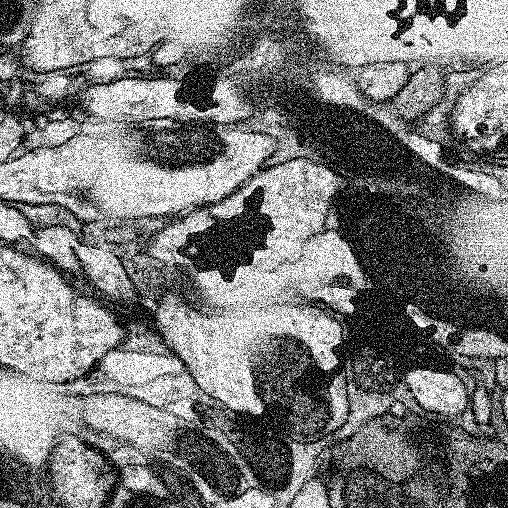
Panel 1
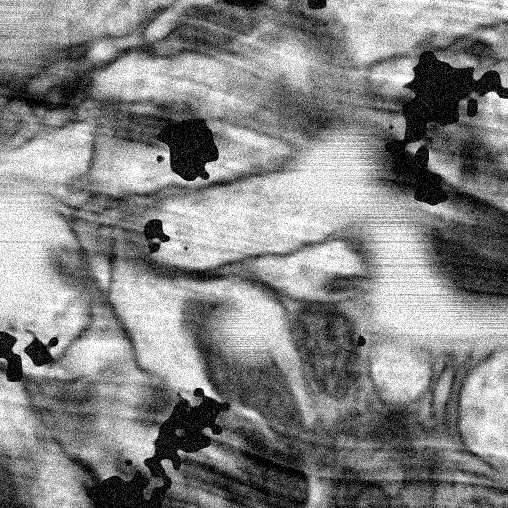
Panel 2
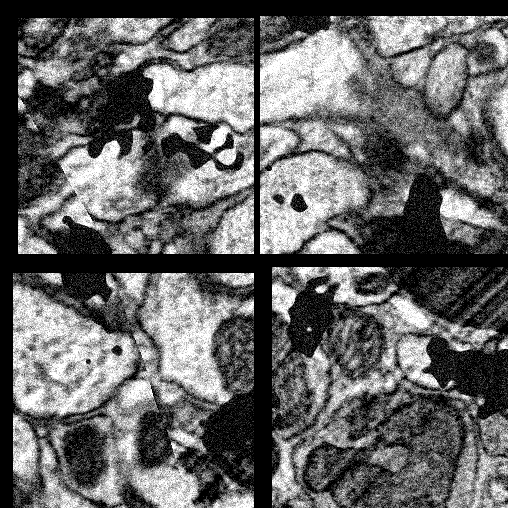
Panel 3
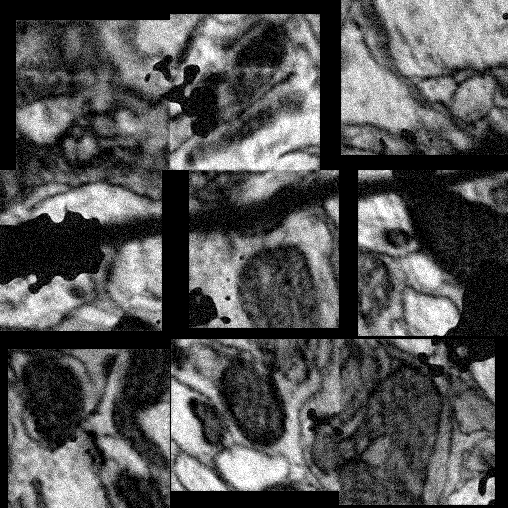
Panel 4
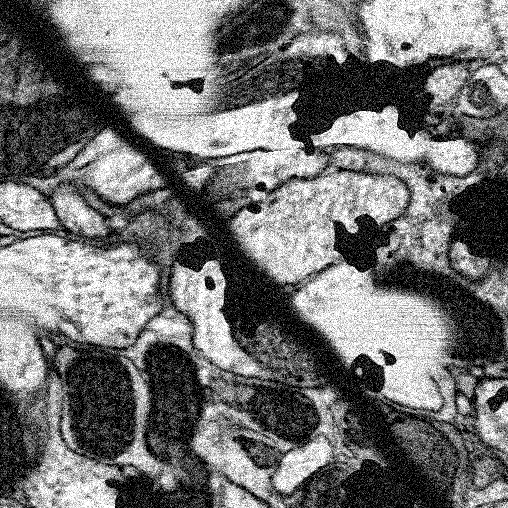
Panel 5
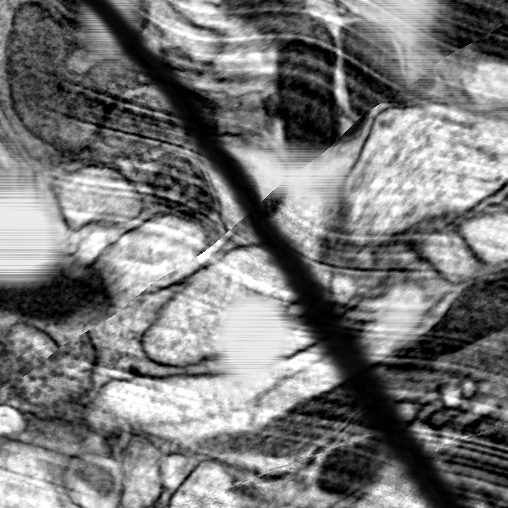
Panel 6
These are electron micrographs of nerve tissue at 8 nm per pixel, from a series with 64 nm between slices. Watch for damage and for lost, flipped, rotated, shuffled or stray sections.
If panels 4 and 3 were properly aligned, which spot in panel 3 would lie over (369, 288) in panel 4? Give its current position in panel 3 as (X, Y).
(356, 340)

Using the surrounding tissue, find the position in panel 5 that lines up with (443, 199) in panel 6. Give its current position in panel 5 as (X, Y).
(69, 246)

